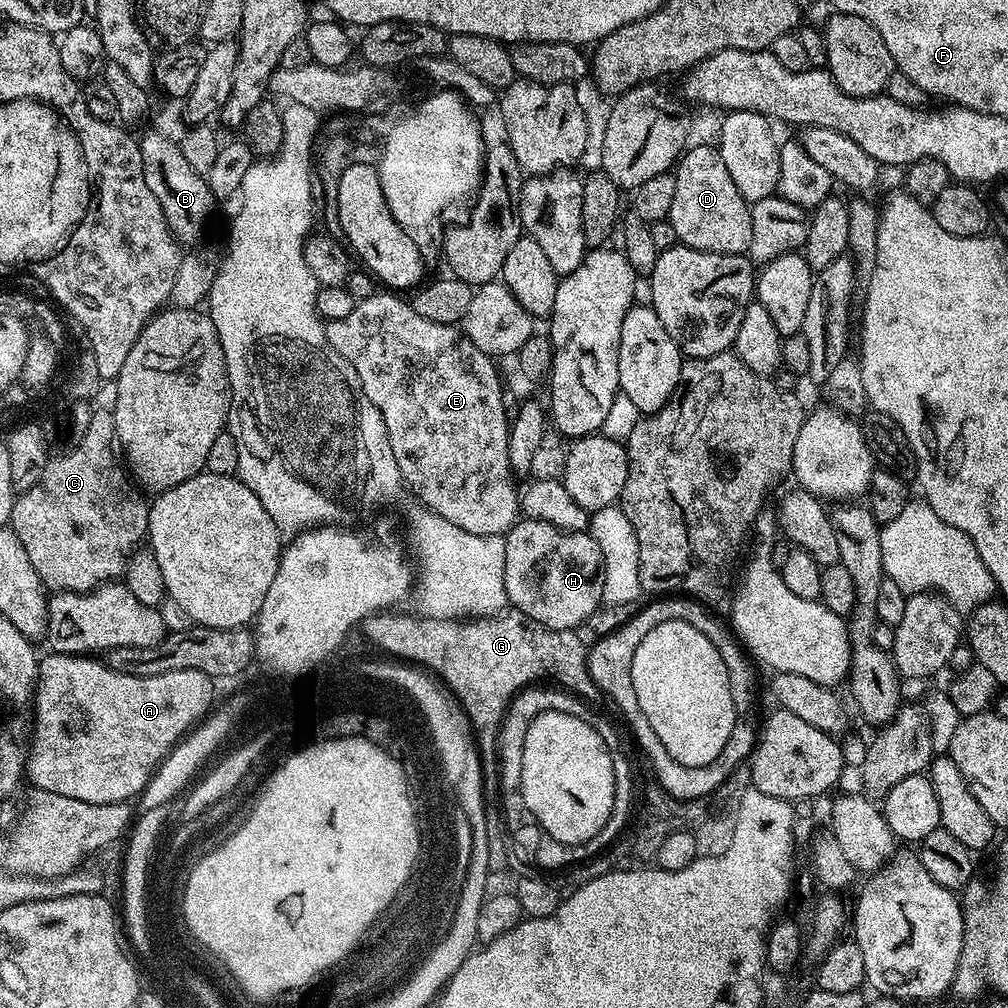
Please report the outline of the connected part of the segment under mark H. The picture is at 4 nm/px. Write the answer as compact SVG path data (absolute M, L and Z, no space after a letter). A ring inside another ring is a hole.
M521 519L504 536L506 570L504 585L508 603L544 628L576 630L604 600L604 559L593 536L584 532L564 532L541 520Z

